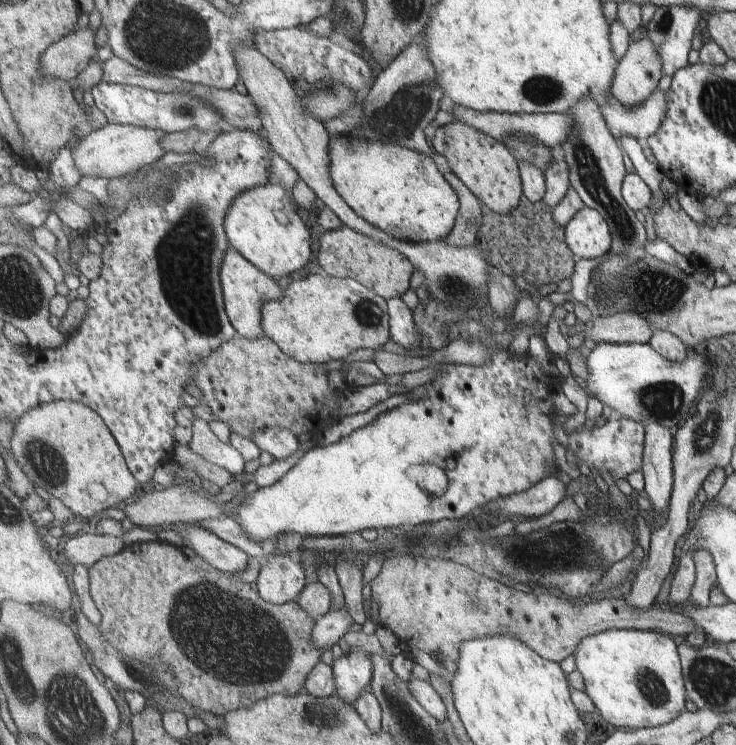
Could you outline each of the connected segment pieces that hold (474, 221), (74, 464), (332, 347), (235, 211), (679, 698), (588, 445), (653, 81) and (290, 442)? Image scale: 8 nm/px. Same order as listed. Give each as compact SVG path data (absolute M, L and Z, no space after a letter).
M452 169L445 172L445 178L452 184L460 198L460 211L451 234L445 239L454 247L474 247L483 224L483 208L477 195L454 173Z
M56 400L40 403L29 409L16 422L12 430L10 448L16 461L30 479L61 500L74 513L90 521L105 508L121 507L137 492L136 476L133 476L116 436L103 417L90 406L77 401Z
M312 274L303 280L299 278L293 281L287 286L284 297L265 304L262 312L262 327L266 336L272 338L287 356L302 363L319 365L331 360L344 360L361 348L371 348L374 351L383 348L389 342L389 338L391 339L390 320L386 298L367 288L356 278L323 274Z
M279 184L261 185L240 194L226 214L225 228L232 247L245 256L248 262L257 265L257 268L274 279L289 274L294 275L301 268L305 268L311 260L313 250L311 250L311 232L309 232L308 222L305 216L298 212L291 193Z
M613 629L585 637L575 654L587 694L611 726L642 729L673 722L685 709L682 658L671 636L641 629Z
M623 417L620 419L610 419L601 427L595 427L591 430L579 429L575 434L569 436L569 448L575 452L577 457L576 464L579 460L584 461L589 468L595 466L597 470L600 468L606 469L614 479L627 478L631 472L641 470L644 462L644 448L646 441L646 428L643 423L631 417Z
M636 35L620 59L611 92L628 107L640 105L657 91L663 75L664 62L658 46Z
M265 427L256 432L254 442L260 450L269 450L276 459L287 458L299 450L296 434L287 427Z

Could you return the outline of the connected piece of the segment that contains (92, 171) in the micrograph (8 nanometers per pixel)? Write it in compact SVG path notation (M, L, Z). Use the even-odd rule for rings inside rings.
M107 124L105 128L92 132L83 138L80 145L72 152L81 178L87 175L116 179L133 174L133 172L157 162L165 156L166 148L162 140L168 135L167 131L153 127L135 125Z

